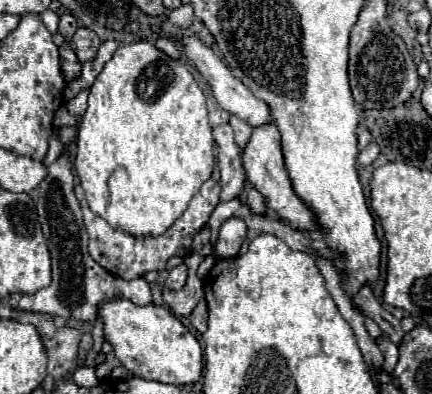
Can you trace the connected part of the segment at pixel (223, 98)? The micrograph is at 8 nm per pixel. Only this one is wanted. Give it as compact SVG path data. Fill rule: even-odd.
M186 36L186 38L182 38L182 44L184 44L184 54L194 62L194 66L198 68L198 72L208 80L208 84L212 86L214 98L218 100L218 104L220 104L224 110L228 110L230 114L234 114L234 116L238 116L240 120L248 122L252 128L262 126L262 124L272 124L272 122L274 122L274 120L272 120L272 114L270 114L270 106L268 106L266 102L258 100L202 40L198 40L198 38L194 38L194 36Z

